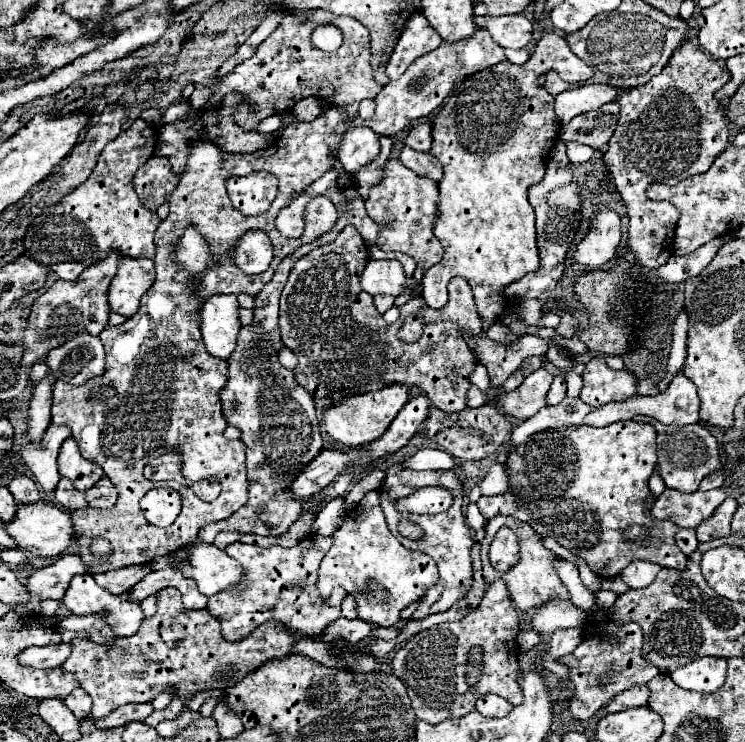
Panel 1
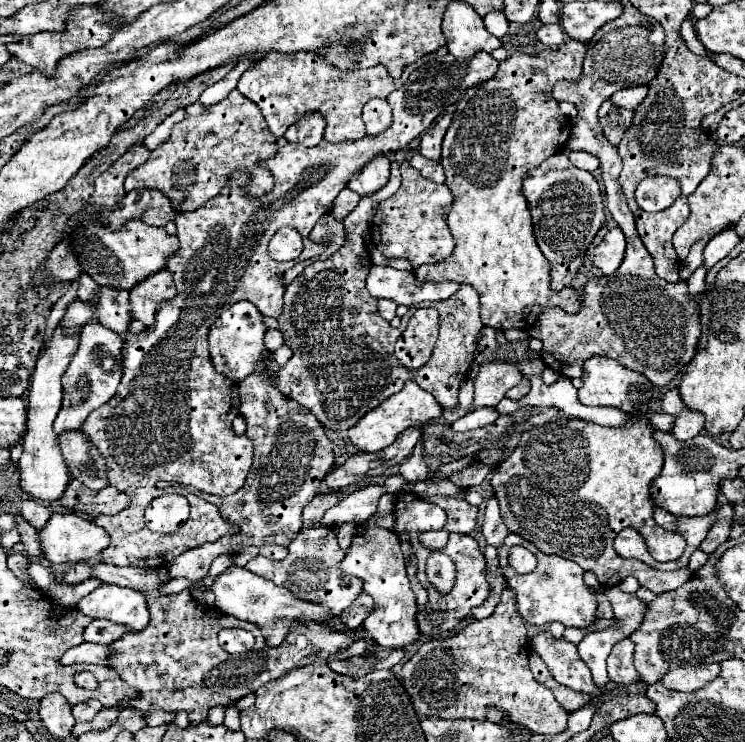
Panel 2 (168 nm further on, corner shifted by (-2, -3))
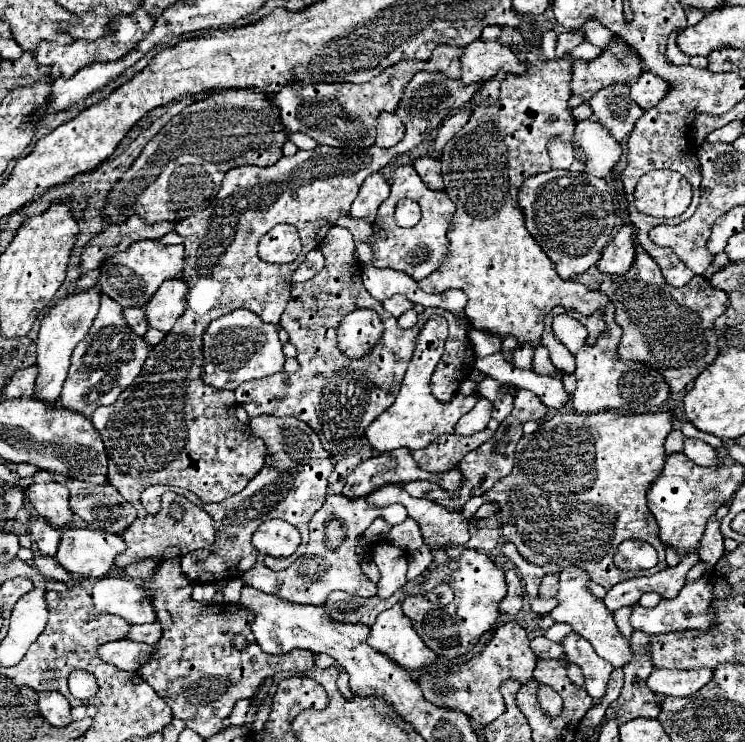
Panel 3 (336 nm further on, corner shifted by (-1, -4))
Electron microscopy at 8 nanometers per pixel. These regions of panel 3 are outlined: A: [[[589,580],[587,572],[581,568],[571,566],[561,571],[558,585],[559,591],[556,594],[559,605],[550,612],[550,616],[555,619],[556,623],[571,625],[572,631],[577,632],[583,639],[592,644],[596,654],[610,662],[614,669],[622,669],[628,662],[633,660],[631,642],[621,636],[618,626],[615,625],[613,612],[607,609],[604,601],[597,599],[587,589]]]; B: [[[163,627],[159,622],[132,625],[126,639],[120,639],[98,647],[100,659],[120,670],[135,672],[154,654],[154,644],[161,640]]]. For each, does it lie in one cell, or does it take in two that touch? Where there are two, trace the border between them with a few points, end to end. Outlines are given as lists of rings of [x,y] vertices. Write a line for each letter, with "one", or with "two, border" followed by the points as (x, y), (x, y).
A: one
B: two, border (126, 639), (130, 638), (153, 645)

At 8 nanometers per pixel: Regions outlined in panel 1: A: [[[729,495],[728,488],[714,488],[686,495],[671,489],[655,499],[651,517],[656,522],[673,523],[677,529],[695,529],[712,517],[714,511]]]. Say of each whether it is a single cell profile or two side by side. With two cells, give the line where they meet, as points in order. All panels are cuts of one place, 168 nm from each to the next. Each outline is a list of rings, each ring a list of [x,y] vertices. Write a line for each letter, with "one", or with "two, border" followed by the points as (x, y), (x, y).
A: one

